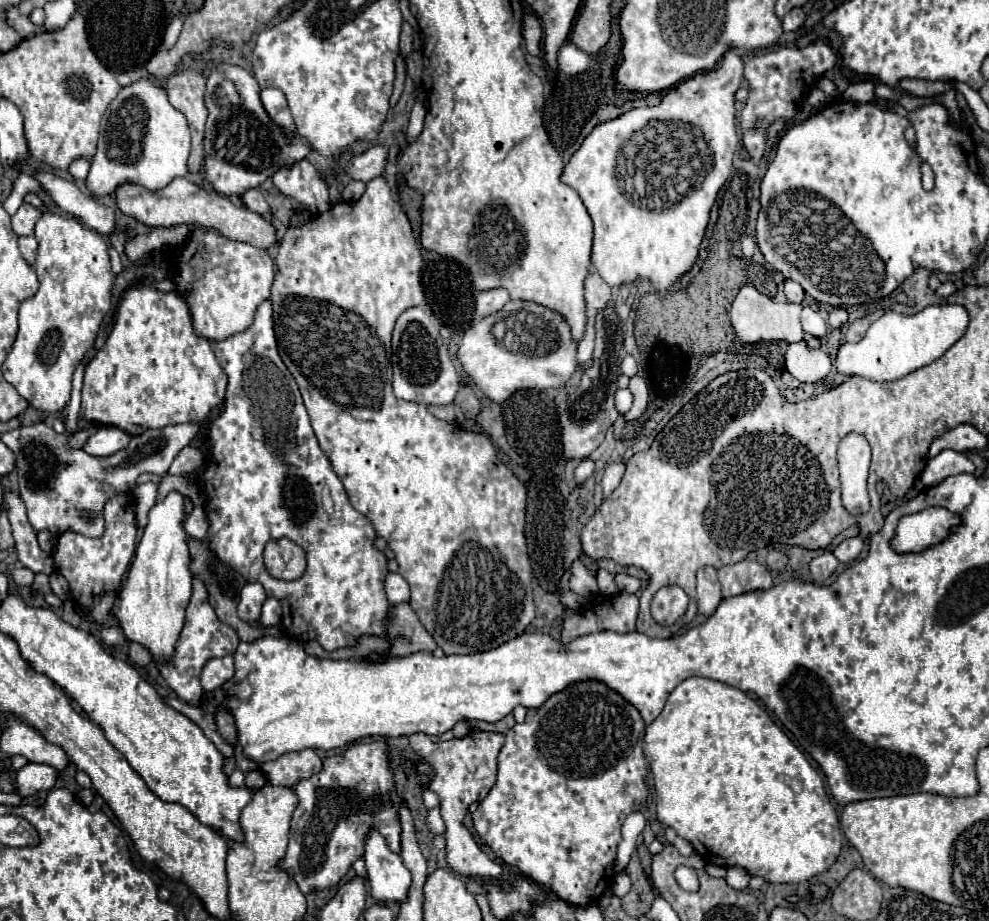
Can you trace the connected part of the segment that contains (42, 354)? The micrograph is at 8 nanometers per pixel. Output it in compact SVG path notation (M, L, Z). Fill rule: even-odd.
M32 192L24 200L42 212L36 224L40 246L34 264L40 288L20 306L20 330L2 372L32 408L54 414L70 402L74 368L92 348L100 322L110 310L114 272L110 268L108 244L98 232L86 228L76 218L50 212Z

